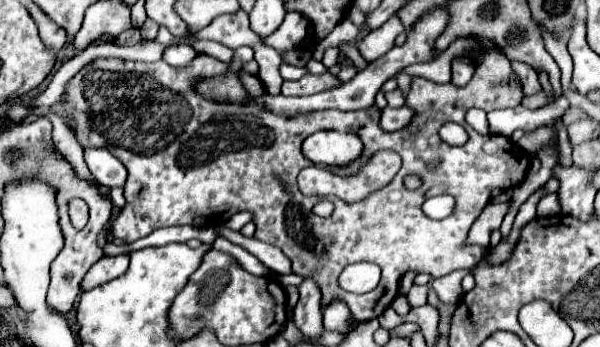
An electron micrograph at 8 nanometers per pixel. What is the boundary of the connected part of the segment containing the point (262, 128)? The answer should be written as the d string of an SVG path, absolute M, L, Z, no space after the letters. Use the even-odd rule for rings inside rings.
M491 51L491 53L487 53L487 55L481 59L481 65L477 65L473 79L471 79L465 87L453 87L453 83L439 85L439 83L433 83L433 81L423 79L423 77L411 77L410 91L406 98L406 105L411 107L411 109L415 109L415 117L413 117L413 121L411 121L407 127L403 127L401 131L395 131L395 133L385 133L385 131L379 129L379 109L377 109L375 105L369 107L369 109L361 109L361 111L337 111L337 109L327 109L327 111L313 111L313 113L297 115L297 117L293 117L293 119L283 119L283 117L279 117L279 115L275 115L275 113L269 113L269 111L265 111L265 109L257 107L255 103L249 103L249 105L215 103L215 101L207 101L207 99L199 97L199 95L193 91L193 77L199 77L199 75L201 75L201 77L213 77L213 75L221 75L223 71L227 71L227 63L225 63L225 61L219 61L219 59L211 57L211 55L205 55L205 53L199 53L187 67L171 67L171 65L167 65L165 61L157 61L157 63L153 63L153 65L149 65L149 63L127 63L127 61L121 61L121 59L99 59L99 61L95 61L95 63L91 65L91 69L81 69L81 71L69 81L67 95L69 95L69 101L71 101L73 107L75 107L75 129L73 129L73 131L75 131L77 139L79 139L79 143L81 143L83 147L103 147L103 149L109 149L113 155L117 155L117 159L127 167L127 173L129 173L129 175L127 175L127 183L125 183L125 207L119 211L117 221L111 223L111 229L109 229L109 235L111 235L111 237L123 239L123 241L127 241L127 243L133 243L133 241L137 241L137 239L141 239L141 237L147 237L151 231L155 231L155 229L159 229L159 227L173 227L173 225L211 227L211 225L225 223L225 221L231 219L231 215L235 215L237 211L251 211L251 213L255 215L253 221L255 221L255 225L257 225L255 239L283 249L283 253L293 261L293 273L299 273L301 277L311 277L311 279L319 285L319 289L321 289L321 293L323 293L323 299L321 299L323 305L329 305L329 303L337 297L337 299L341 299L341 301L347 303L347 307L349 307L349 311L351 311L351 319L353 319L355 323L359 323L359 321L371 321L371 319L379 317L379 315L393 303L393 297L399 295L399 281L401 281L401 277L403 277L407 271L429 273L431 277L443 277L443 275L447 275L447 273L451 273L451 271L455 271L455 269L471 269L471 267L475 267L475 265L481 261L483 247L465 245L465 239L467 239L467 233L469 233L471 225L473 225L475 219L481 215L483 207L491 201L491 191L493 191L493 189L513 189L513 187L517 187L517 185L523 181L523 177L525 177L525 173L527 173L527 169L529 169L529 155L527 155L519 145L515 145L511 139L507 139L507 137L499 137L499 151L487 153L487 149L491 147L491 143L489 143L489 141L491 141L491 135L479 135L471 125L467 125L469 139L467 139L467 143L461 145L461 147L447 145L447 143L439 137L439 133L437 133L439 127L441 127L443 123L447 123L447 121L465 121L465 113L467 113L469 107L478 107L479 109L486 110L486 112L490 112L493 110L517 107L517 105L521 103L521 99L523 99L523 85L521 85L521 79L519 79L519 75L513 71L511 63L509 63L503 55L499 55L497 51ZM103 107L115 107L115 109L103 113ZM321 129L337 129L337 131L351 131L351 133L357 133L357 135L365 141L365 151L363 151L363 155L361 155L361 159L359 159L361 163L365 163L367 159L371 159L371 155L375 155L375 153L381 151L381 149L391 149L391 151L395 151L395 153L401 155L403 167L399 169L399 173L395 175L395 179L393 179L387 187L383 187L381 191L375 191L373 195L369 195L365 201L359 203L359 207L347 205L347 203L343 203L341 199L333 197L333 199L331 199L333 205L335 205L333 213L331 213L327 219L317 217L317 215L313 213L313 205L319 201L319 197L307 197L307 195L303 195L303 193L299 191L299 187L297 187L297 175L299 175L299 171L301 171L303 167L309 167L309 165L311 165L311 161L301 153L301 143L305 141L305 137L309 137L311 133L317 133L317 131L321 131ZM409 173L417 173L417 175L421 175L421 179L423 179L423 185L421 185L419 189L415 189L415 191L409 191L409 189L403 185L403 177L409 175ZM443 193L447 193L447 195L451 195L451 197L455 199L455 209L453 209L453 213L451 213L447 219L443 219L443 221L433 221L433 219L429 219L429 217L423 213L421 205L423 205L429 197L443 195ZM319 239L327 239L327 241L325 241L325 253L323 253L321 257L315 253L315 243L317 243ZM357 261L369 261L369 263L377 263L377 265L381 267L381 281L379 281L379 285L377 285L373 291L369 291L367 295L353 295L353 293L343 291L343 289L337 285L339 273L341 273L349 263L357 263Z

